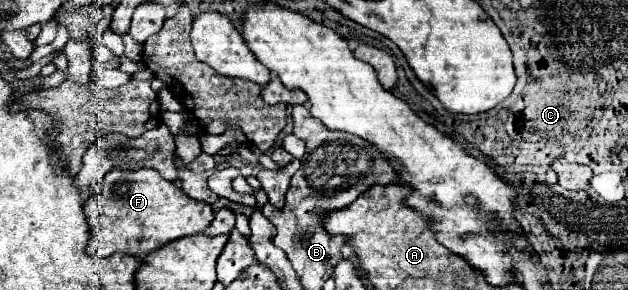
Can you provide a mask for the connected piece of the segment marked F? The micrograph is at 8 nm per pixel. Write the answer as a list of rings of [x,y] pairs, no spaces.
[[[113,168],[99,186],[91,188],[91,196],[85,202],[85,218],[91,230],[87,246],[91,256],[107,258],[123,252],[145,258],[167,242],[203,232],[213,220],[213,208],[207,206],[207,202],[189,198],[173,182],[161,178],[155,168]]]

